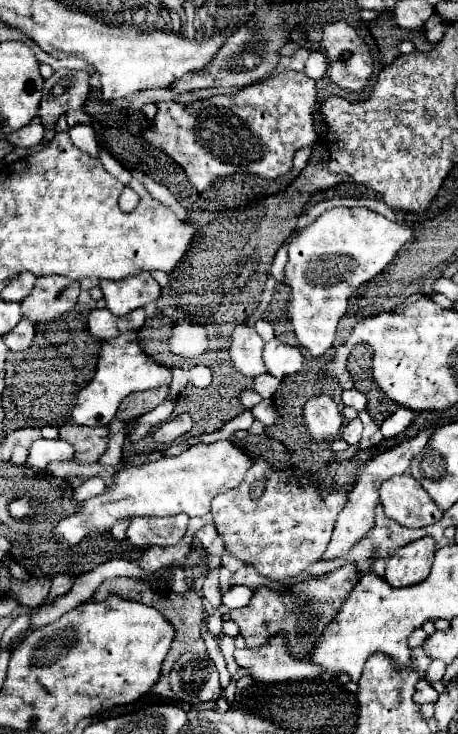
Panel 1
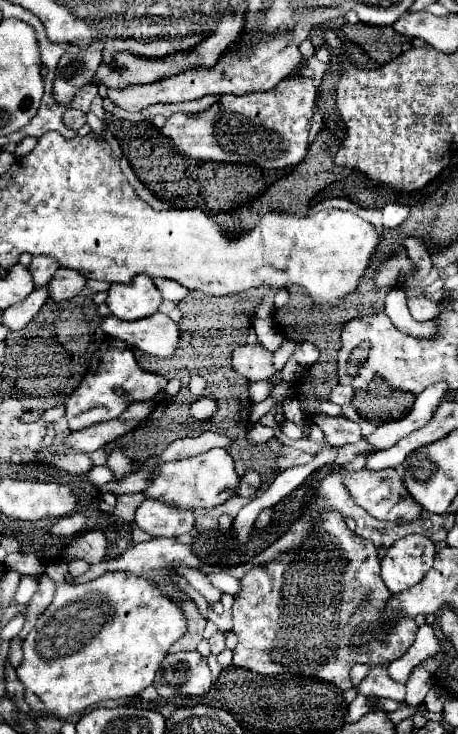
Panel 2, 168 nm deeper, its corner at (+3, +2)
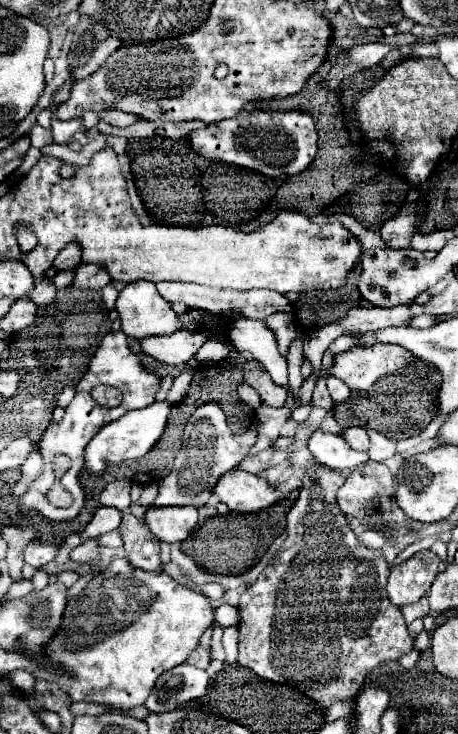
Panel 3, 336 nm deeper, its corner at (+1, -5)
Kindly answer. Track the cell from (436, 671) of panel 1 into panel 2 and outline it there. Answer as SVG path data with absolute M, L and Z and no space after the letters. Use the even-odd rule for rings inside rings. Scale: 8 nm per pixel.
M419 665L413 669L409 683L405 683L405 685L407 685L407 699L405 701L409 705L421 705L427 691L435 687L435 681L433 681L433 675L423 665Z

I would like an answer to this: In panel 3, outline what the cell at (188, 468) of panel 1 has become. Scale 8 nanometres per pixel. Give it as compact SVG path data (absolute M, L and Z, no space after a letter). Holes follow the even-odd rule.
M241 470L227 472L217 482L213 494L235 512L259 512L281 500L279 492L267 480Z

